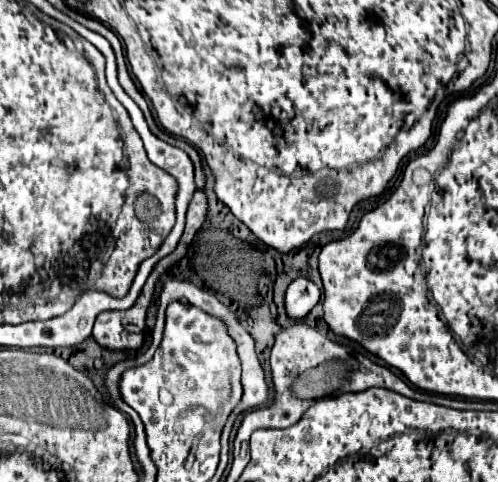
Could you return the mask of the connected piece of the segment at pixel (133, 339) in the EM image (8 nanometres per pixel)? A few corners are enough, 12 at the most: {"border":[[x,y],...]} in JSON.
{"border":[[156,281],[136,305],[96,317],[94,339],[106,349],[142,345]]}

